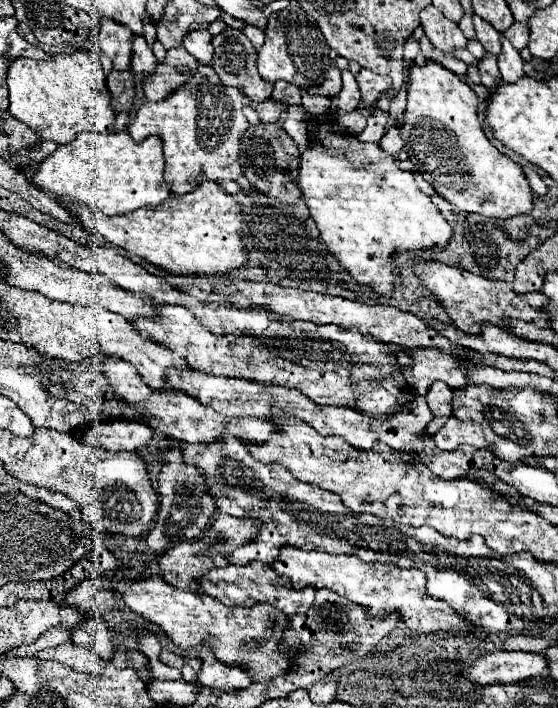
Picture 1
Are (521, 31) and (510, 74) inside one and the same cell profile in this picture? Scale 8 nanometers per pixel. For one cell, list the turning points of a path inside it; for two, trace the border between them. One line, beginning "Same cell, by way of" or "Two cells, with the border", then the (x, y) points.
Two cells, with the border (502, 35), (509, 42), (511, 42), (513, 48), (516, 48), (518, 51), (520, 51)

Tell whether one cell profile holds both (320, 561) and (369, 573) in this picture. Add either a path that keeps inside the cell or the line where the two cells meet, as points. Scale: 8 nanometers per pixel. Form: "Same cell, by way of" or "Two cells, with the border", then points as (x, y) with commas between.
Same cell, by way of (344, 569)

